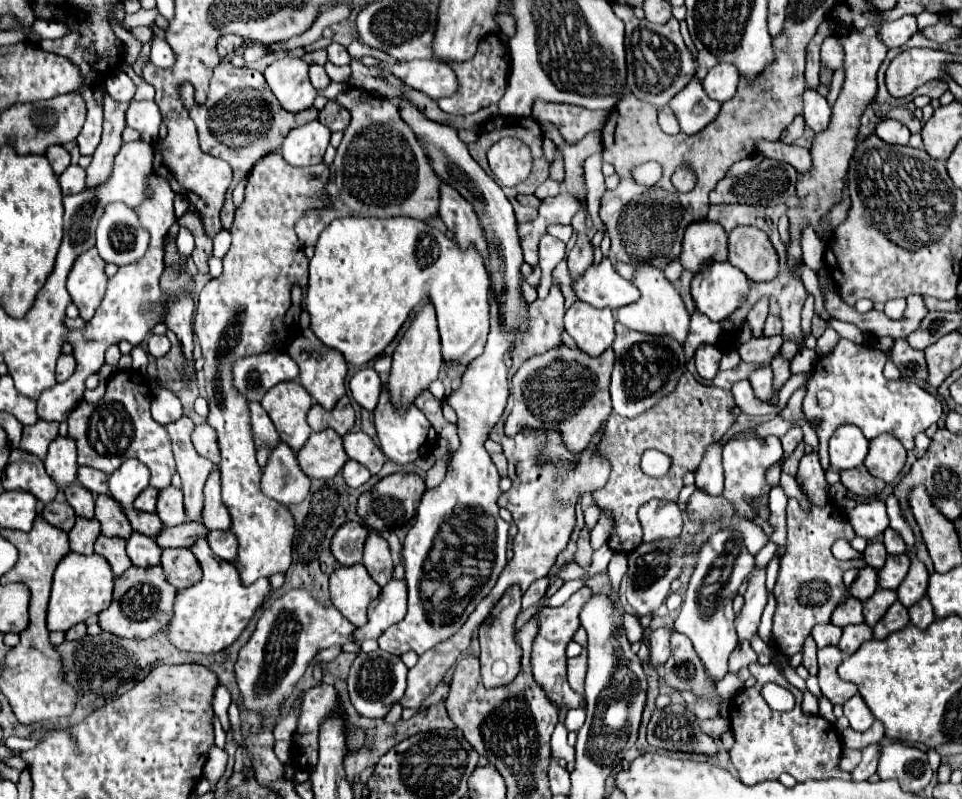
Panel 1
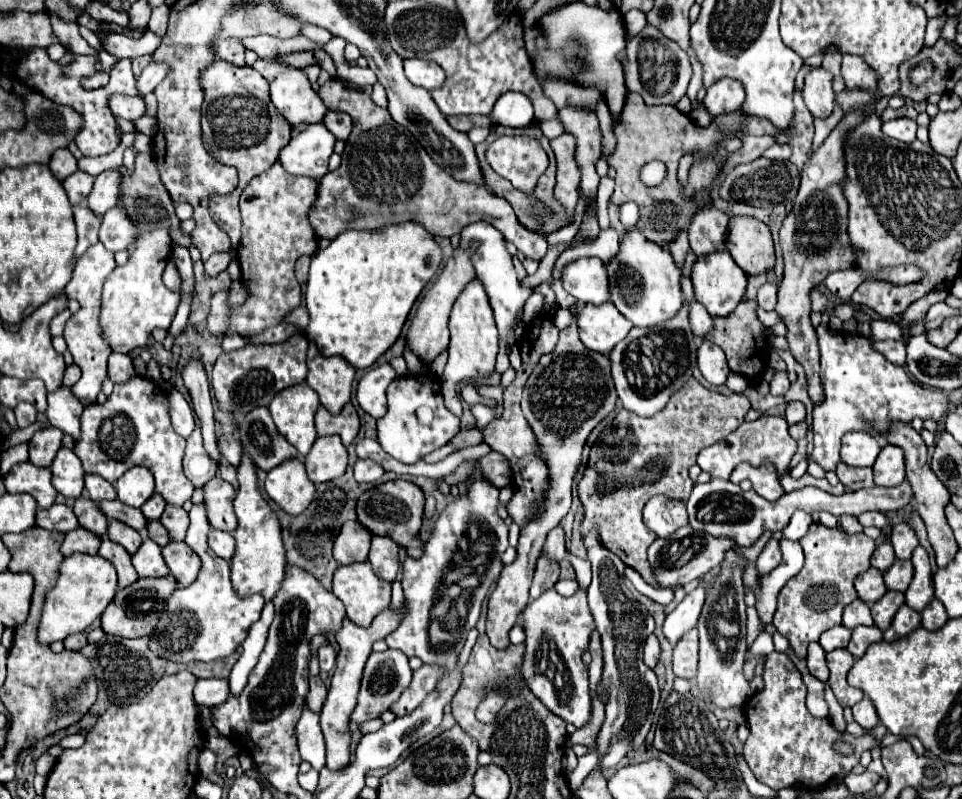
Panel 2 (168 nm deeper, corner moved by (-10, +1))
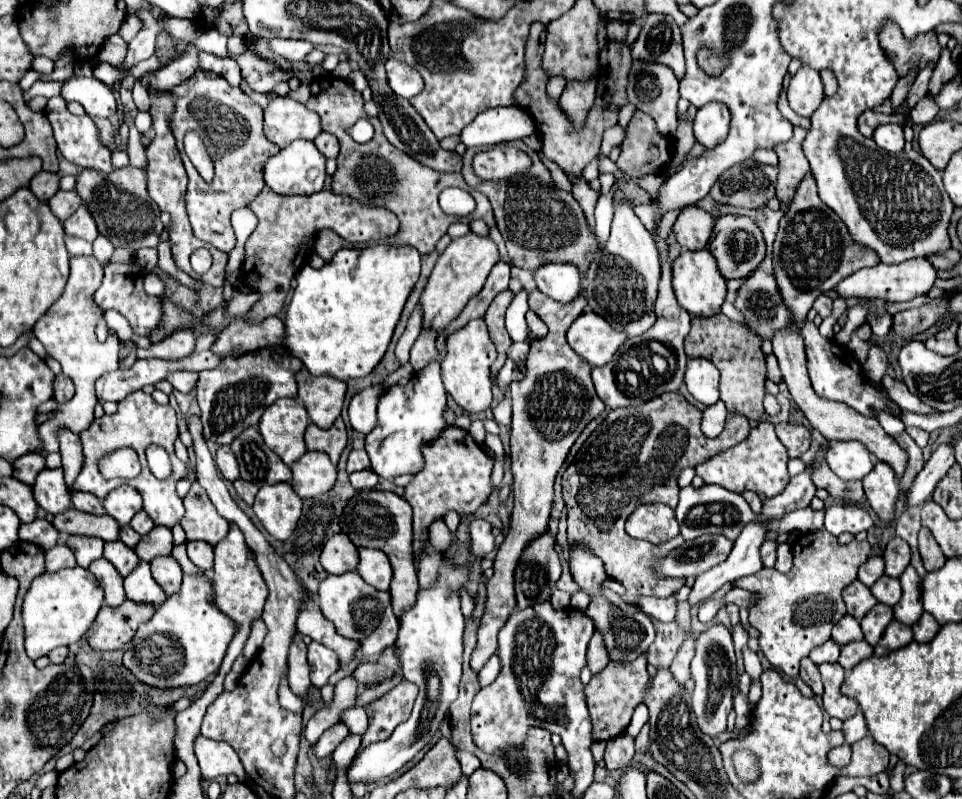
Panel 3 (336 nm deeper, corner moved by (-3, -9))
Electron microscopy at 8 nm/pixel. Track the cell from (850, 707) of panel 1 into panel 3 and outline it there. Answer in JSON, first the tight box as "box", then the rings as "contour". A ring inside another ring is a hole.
{"box":[842,710,868,744],"contour":[[[858,710],[852,718],[848,718],[844,722],[844,728],[842,728],[844,736],[846,736],[846,744],[852,744],[860,738],[864,738],[868,734],[868,728],[866,728],[866,720],[864,720],[864,714]]]}

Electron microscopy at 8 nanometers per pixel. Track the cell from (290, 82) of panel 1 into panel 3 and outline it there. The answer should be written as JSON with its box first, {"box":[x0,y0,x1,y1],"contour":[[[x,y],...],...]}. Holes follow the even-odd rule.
{"box":[264,96,322,148],"contour":[[[274,96],[264,110],[264,134],[280,148],[292,140],[314,140],[322,132],[320,118],[290,96]]]}

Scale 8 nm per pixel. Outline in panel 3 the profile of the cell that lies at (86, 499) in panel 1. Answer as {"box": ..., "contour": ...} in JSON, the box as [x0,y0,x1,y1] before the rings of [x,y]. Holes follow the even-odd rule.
{"box":[66,534,104,568],"contour":[[[78,534],[68,536],[66,544],[74,550],[76,562],[82,568],[86,568],[86,566],[90,566],[90,562],[98,560],[102,556],[102,548],[104,548],[104,540],[94,538],[94,536],[78,536]]]}

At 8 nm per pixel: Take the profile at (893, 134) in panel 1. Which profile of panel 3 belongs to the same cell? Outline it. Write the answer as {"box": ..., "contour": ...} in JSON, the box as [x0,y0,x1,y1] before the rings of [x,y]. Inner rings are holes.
{"box":[874,124,904,152],"contour":[[[882,124],[880,128],[876,128],[874,136],[876,144],[888,152],[900,152],[904,148],[904,130],[898,124]]]}

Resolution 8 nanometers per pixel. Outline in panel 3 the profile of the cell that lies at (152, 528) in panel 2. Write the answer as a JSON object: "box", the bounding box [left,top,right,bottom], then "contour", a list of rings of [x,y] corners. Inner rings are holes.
{"box":[120,526,140,548],"contour":[[[122,526],[122,530],[120,530],[120,540],[126,544],[126,546],[130,546],[130,548],[134,548],[138,542],[140,542],[140,534],[136,532],[136,530],[132,530],[132,526]]]}

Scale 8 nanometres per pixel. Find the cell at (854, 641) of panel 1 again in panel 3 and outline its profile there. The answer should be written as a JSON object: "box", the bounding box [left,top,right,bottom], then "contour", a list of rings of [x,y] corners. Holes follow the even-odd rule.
{"box":[838,640,874,670],"contour":[[[864,640],[850,642],[850,644],[842,646],[842,654],[840,654],[840,660],[838,662],[840,662],[840,666],[844,670],[852,670],[860,660],[870,658],[872,652],[874,652],[874,648],[868,642],[864,642]]]}

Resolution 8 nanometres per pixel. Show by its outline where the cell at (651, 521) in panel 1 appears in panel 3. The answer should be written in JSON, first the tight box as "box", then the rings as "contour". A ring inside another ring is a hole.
{"box":[626,504,678,544],"contour":[[[644,504],[632,512],[626,522],[626,532],[632,538],[648,540],[652,544],[662,544],[678,536],[678,520],[674,510],[666,504]]]}

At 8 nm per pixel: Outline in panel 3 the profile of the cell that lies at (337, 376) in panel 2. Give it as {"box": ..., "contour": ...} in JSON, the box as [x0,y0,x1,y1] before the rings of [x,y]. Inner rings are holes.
{"box":[296,368,346,428],"contour":[[[306,368],[296,374],[298,398],[310,410],[310,418],[320,428],[330,428],[340,416],[344,404],[346,382],[332,376],[312,376]]]}

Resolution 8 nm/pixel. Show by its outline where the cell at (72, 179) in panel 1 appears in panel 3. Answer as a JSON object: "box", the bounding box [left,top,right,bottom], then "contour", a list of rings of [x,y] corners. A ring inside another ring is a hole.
{"box":[48,190,82,222],"contour":[[[58,190],[50,200],[48,200],[48,206],[50,210],[64,222],[68,220],[82,204],[82,198],[78,192],[74,190]]]}

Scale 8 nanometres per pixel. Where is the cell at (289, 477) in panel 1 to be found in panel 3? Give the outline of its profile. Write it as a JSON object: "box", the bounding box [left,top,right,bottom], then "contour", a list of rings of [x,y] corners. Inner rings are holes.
{"box":[252,482,302,540],"contour":[[[290,482],[266,484],[256,494],[256,502],[252,508],[262,526],[276,540],[286,540],[294,532],[302,514],[302,498],[296,496]]]}

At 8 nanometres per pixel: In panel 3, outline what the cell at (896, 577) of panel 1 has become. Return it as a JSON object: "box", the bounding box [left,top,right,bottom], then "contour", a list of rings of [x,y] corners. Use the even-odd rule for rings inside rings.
{"box":[870,576,902,606],"contour":[[[882,576],[876,580],[876,584],[870,588],[872,594],[876,596],[878,602],[894,606],[900,598],[902,598],[902,588],[900,588],[900,580],[892,578],[892,576]]]}

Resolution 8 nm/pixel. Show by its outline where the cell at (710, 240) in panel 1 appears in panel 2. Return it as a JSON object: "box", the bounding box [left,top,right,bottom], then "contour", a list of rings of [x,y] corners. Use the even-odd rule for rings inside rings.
{"box":[689,206,729,256],"contour":[[[703,206],[689,224],[689,244],[697,256],[725,250],[725,232],[729,216],[715,206]]]}

